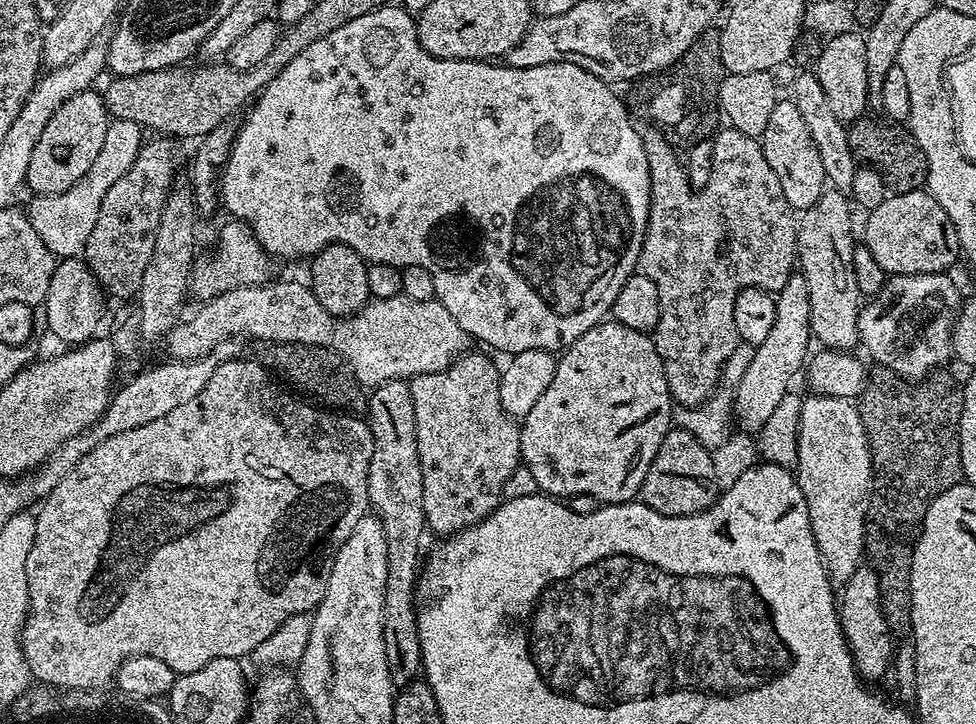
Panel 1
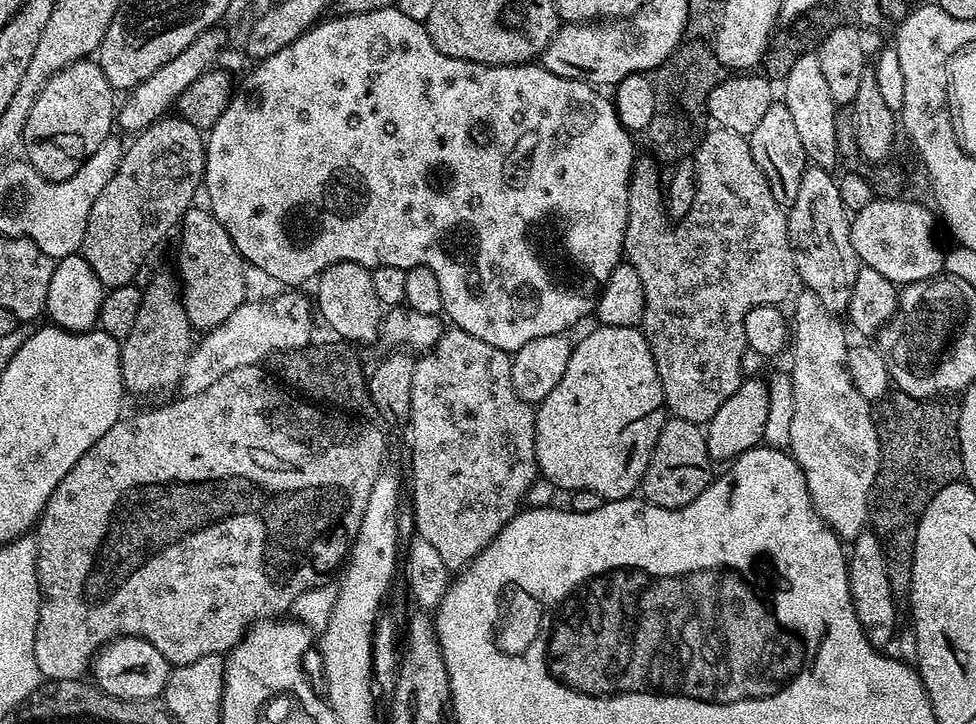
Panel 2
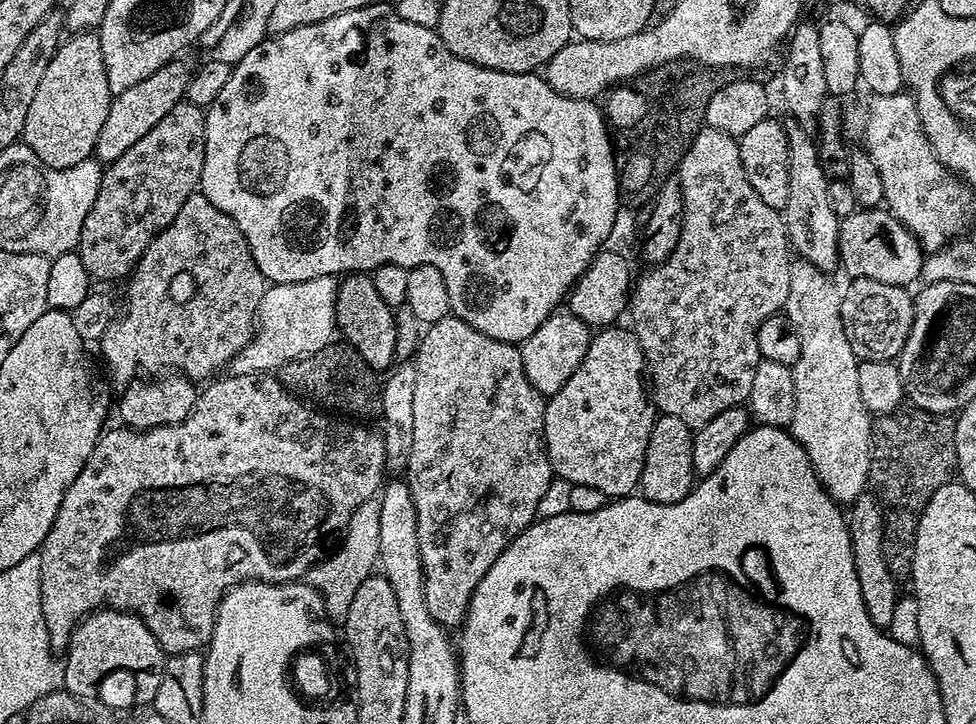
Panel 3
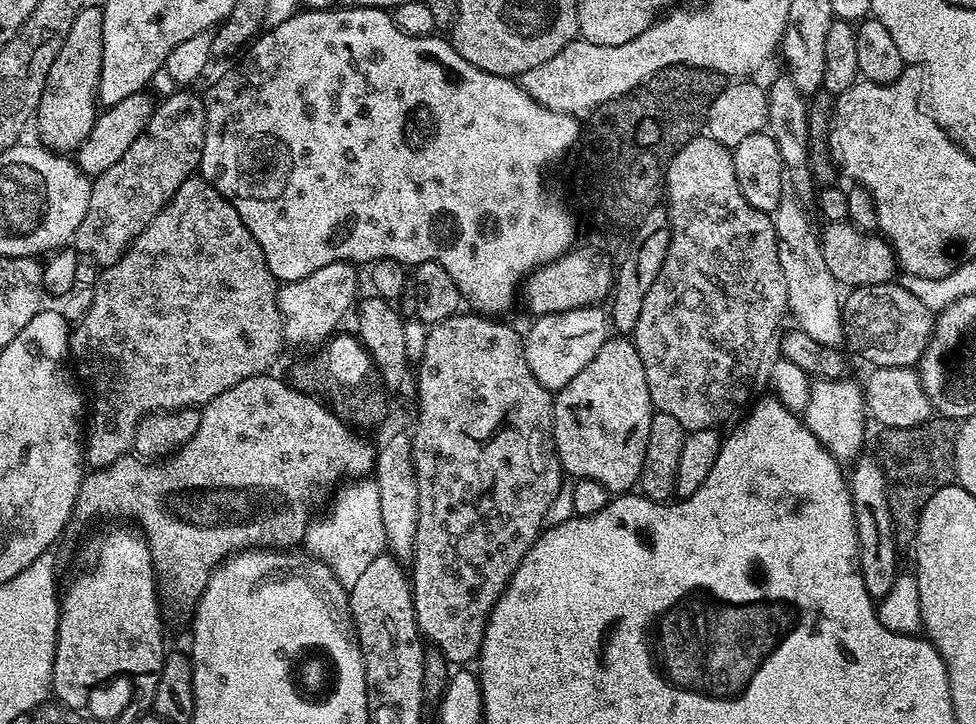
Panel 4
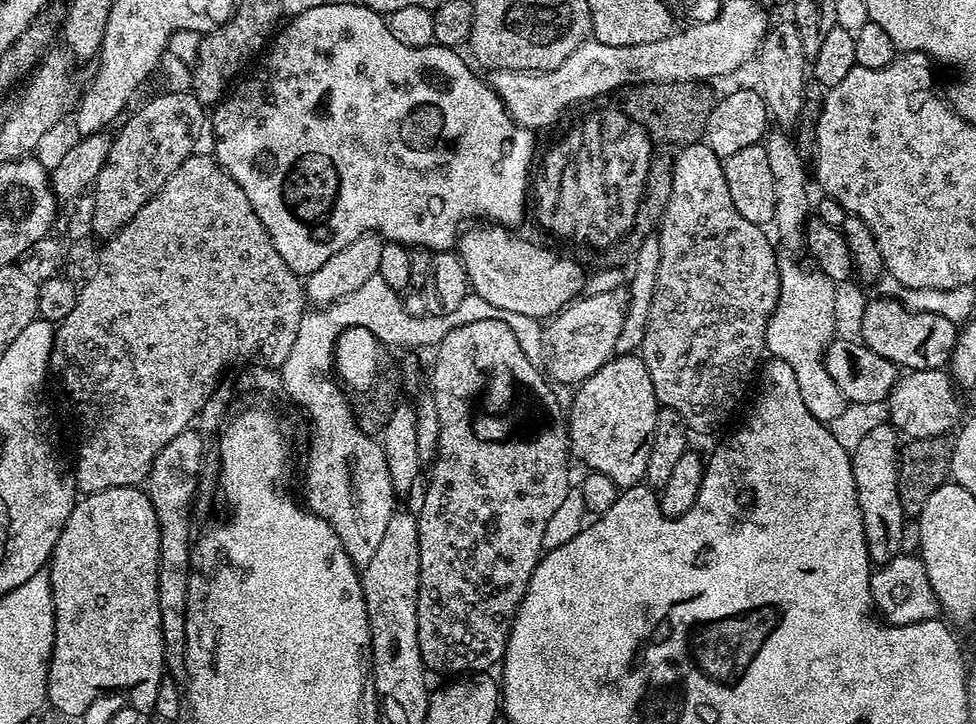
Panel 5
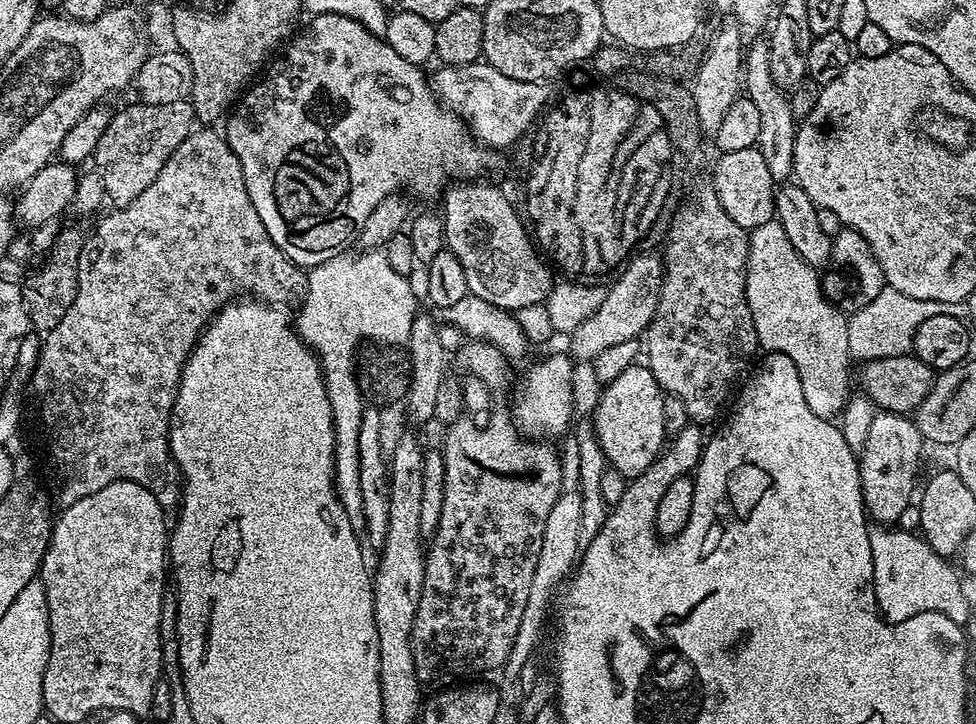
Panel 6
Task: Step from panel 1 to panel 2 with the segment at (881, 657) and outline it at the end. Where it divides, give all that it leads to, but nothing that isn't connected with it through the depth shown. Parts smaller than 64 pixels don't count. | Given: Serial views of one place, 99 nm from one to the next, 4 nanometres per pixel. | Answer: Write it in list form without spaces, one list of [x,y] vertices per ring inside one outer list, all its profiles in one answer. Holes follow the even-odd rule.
[[[865,530],[851,541],[848,556],[848,581],[852,605],[858,614],[858,622],[864,628],[868,641],[877,650],[887,649],[898,632],[898,611],[896,597],[892,595],[888,577],[888,560],[884,556],[884,547],[875,532]]]

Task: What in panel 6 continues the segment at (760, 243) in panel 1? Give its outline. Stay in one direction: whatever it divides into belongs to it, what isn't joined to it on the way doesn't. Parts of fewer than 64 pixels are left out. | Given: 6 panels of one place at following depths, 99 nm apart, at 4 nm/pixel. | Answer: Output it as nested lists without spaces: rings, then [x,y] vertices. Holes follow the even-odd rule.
[[[704,186],[704,188],[696,188],[692,192],[692,197],[689,198],[688,201],[685,202],[684,205],[680,208],[680,213],[677,214],[676,217],[672,220],[672,229],[668,232],[668,245],[665,246],[664,252],[662,251],[662,263],[664,266],[664,281],[662,282],[662,286],[660,287],[660,301],[658,302],[658,306],[656,307],[656,313],[654,314],[654,318],[651,322],[648,323],[647,332],[643,333],[642,336],[642,352],[643,355],[648,355],[648,360],[646,359],[646,366],[652,371],[654,374],[654,378],[659,382],[660,387],[664,389],[665,393],[669,396],[677,396],[678,398],[682,398],[682,406],[686,406],[686,414],[688,415],[689,421],[695,422],[697,425],[704,426],[707,420],[712,420],[716,415],[720,412],[720,407],[723,406],[724,403],[728,400],[728,395],[732,392],[732,383],[735,382],[736,379],[740,376],[740,371],[743,370],[744,367],[748,364],[748,359],[751,358],[752,355],[755,357],[758,352],[758,341],[756,339],[756,327],[752,324],[752,311],[750,310],[750,306],[747,302],[747,266],[748,266],[748,242],[749,242],[749,233],[742,227],[738,226],[738,222],[734,222],[730,218],[730,214],[726,214],[726,210],[722,210],[722,202],[718,202],[718,194],[714,191],[710,186]]]

